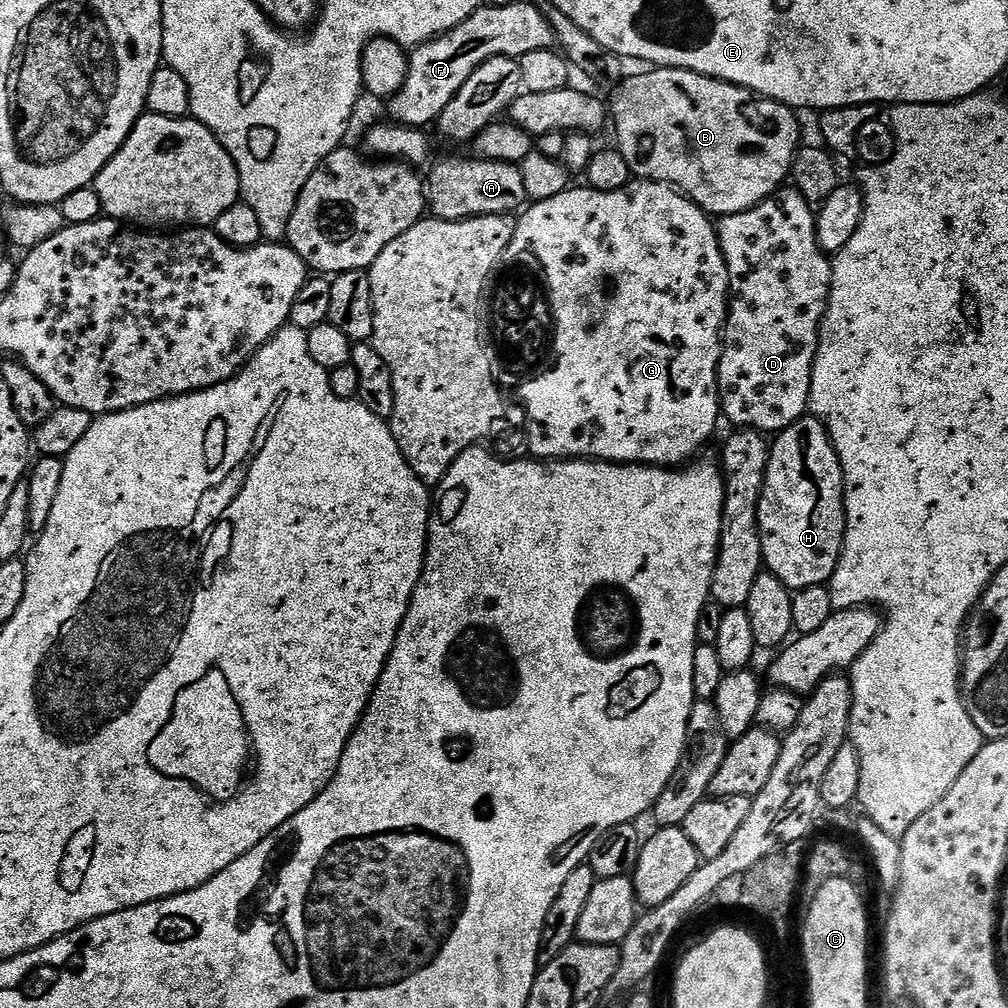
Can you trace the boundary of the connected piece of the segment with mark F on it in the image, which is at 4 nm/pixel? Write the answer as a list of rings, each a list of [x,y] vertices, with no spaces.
[[[517,2],[514,6],[477,8],[466,22],[454,26],[446,34],[427,40],[411,49],[408,57],[408,74],[402,90],[387,101],[386,108],[393,121],[410,128],[427,129],[427,124],[435,125],[439,121],[442,110],[450,106],[450,102],[466,86],[470,74],[478,70],[490,58],[495,56],[511,56],[519,58],[534,50],[546,50],[556,44],[556,35],[540,13],[535,3]]]

